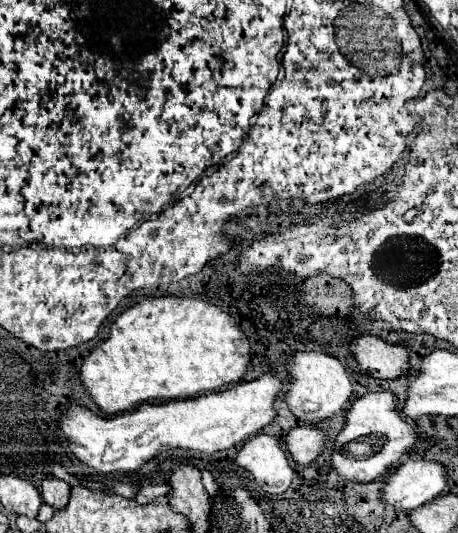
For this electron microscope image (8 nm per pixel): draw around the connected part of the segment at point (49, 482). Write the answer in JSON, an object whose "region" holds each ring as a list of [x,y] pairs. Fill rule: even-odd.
{"region":[[[43,478],[43,482],[41,482],[41,496],[55,510],[59,510],[59,508],[63,508],[63,504],[67,504],[69,492],[71,492],[71,488],[69,488],[69,484],[65,480]]]}

